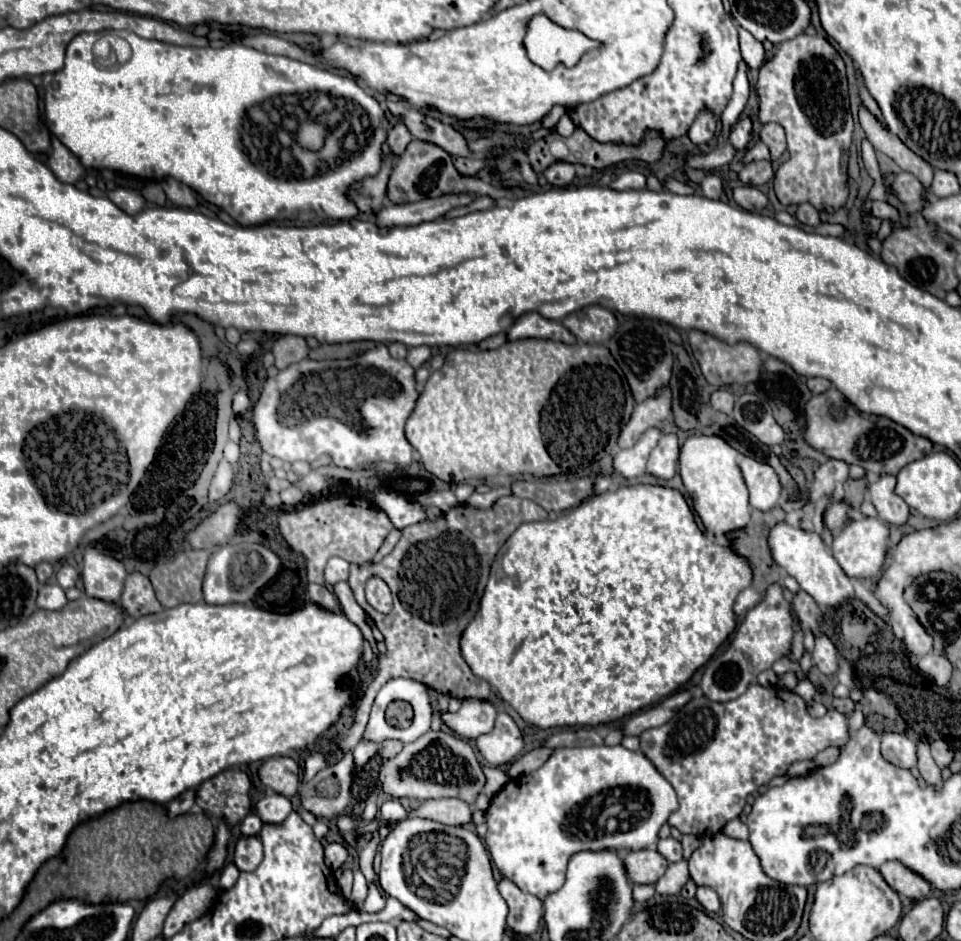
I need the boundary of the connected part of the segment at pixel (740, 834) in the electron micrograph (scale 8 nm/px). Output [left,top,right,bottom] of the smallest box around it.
[723,818,749,840]

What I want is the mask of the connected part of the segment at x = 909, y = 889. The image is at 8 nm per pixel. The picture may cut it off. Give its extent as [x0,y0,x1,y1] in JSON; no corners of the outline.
[879,860,931,900]

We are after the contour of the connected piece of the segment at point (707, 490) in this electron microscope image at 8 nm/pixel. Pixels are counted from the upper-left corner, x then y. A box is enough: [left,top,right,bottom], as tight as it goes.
[679,432,751,534]

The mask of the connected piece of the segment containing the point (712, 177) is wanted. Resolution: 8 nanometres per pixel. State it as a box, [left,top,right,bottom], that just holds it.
[701,174,723,200]

